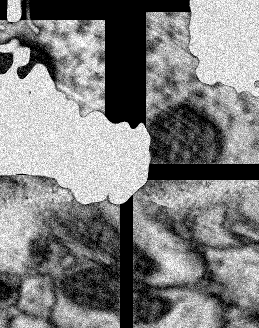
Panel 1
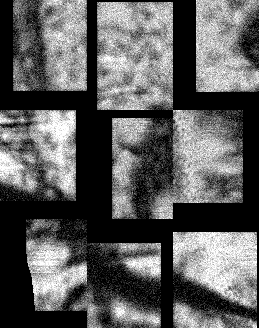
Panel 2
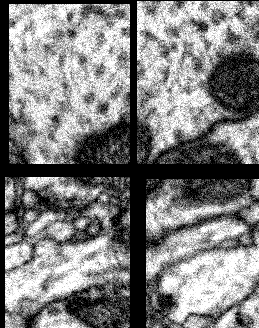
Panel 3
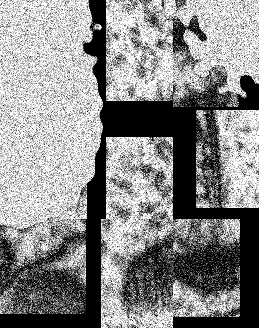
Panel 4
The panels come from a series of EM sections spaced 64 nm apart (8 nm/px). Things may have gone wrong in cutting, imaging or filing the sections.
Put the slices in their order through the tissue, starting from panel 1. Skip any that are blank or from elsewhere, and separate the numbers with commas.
1, 4, 3, 2

